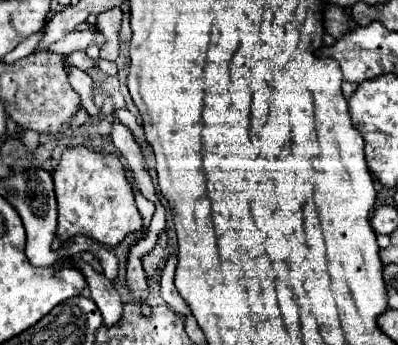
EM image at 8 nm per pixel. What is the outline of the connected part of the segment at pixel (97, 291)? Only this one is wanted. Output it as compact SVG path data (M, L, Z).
M81 258L71 260L71 264L75 268L81 270L81 274L87 280L87 286L91 290L91 300L97 304L97 308L103 314L103 322L105 326L113 326L119 322L121 314L123 314L123 302L115 290L115 286L99 272L95 272L87 262L83 262Z

